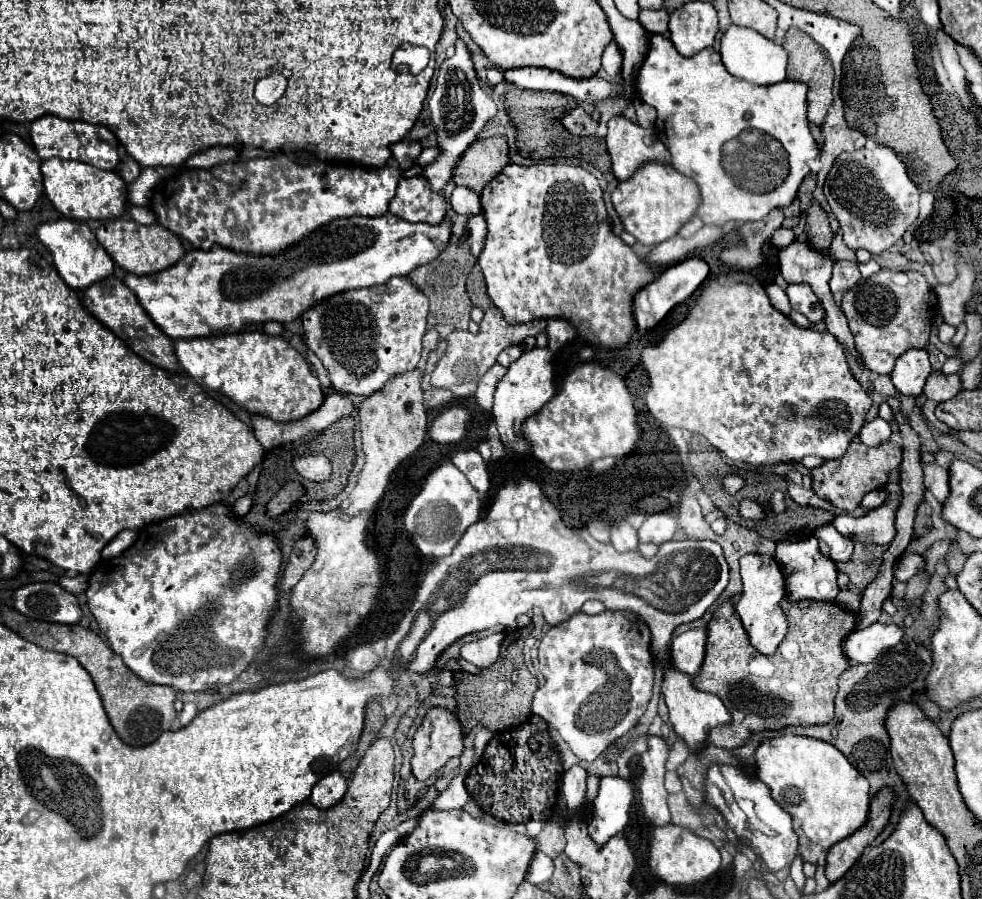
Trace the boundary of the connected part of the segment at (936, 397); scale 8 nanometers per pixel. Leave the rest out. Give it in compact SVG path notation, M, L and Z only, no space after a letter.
M931 371L923 393L927 395L927 399L943 403L943 401L951 399L953 395L957 395L957 391L961 391L961 389L963 387L961 387L959 375L945 375L941 371Z

